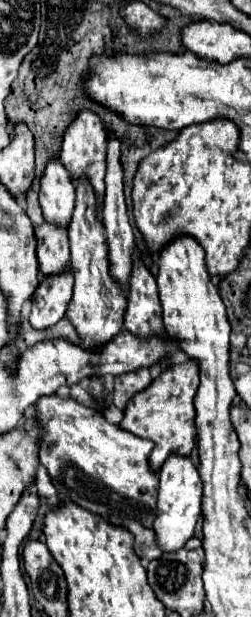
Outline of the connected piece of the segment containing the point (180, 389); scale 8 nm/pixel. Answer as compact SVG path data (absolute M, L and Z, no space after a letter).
M187 360L183 364L171 364L155 380L151 378L149 368L139 368L139 370L115 376L113 404L119 410L125 408L125 418L121 420L119 426L123 430L139 436L139 438L149 438L149 440L155 442L155 450L149 456L149 464L155 470L161 468L161 464L165 462L165 458L171 452L191 454L191 450L195 448L195 408L193 408L193 398L195 398L197 386L199 386L199 374L197 374L199 368L197 366L199 364L195 364L195 360Z

